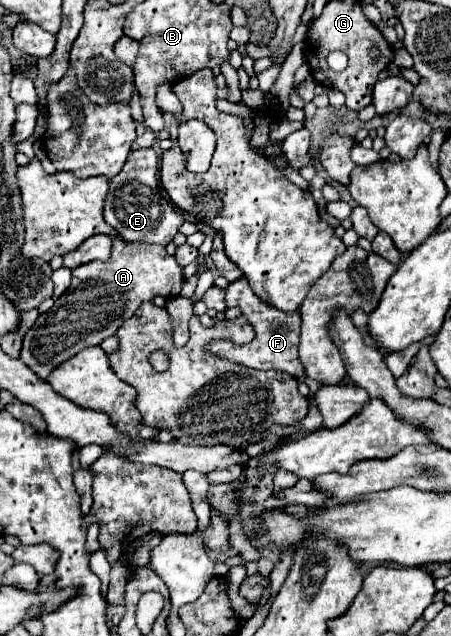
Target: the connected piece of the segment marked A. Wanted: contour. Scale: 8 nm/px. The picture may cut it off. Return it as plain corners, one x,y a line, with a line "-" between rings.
114,238
110,260
82,264
72,270
72,284
66,294
62,294
48,312
40,314
34,326
24,334
20,360
34,368
38,378
48,378
56,366
70,360
80,350
112,336
124,320
132,318
142,302
154,296
178,296
182,282
182,266
178,266
176,258
162,246
126,244

